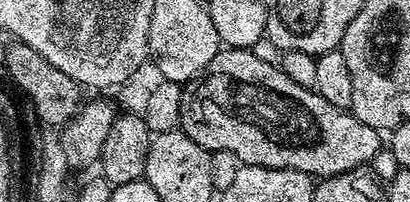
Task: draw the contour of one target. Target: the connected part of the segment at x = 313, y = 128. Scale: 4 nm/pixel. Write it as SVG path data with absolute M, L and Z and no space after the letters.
M221 49L219 54L215 55L212 62L207 66L207 70L199 75L194 84L183 86L181 120L179 121L183 133L189 136L189 140L197 140L197 144L201 144L201 148L205 148L208 152L220 150L223 154L232 154L237 160L236 163L245 166L277 168L278 170L296 170L297 172L310 174L312 179L315 180L332 178L350 170L366 167L374 154L381 148L381 142L379 142L379 138L381 138L380 131L369 128L369 124L361 124L361 120L357 120L354 114L329 104L329 100L325 100L325 96L316 94L310 85L302 86L297 79L290 78L285 71L278 70L277 67L279 66L274 61L266 62L265 60L259 60L250 49Z

